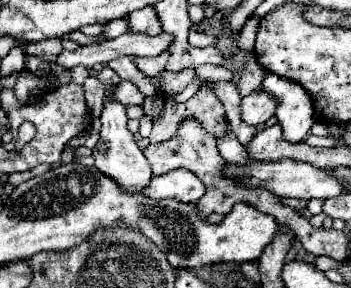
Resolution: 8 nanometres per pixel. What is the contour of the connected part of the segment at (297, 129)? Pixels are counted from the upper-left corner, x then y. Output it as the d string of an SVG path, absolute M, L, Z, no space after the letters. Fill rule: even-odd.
M266 73L260 91L276 99L276 119L282 127L282 135L290 143L304 141L314 125L314 105L310 95L294 81L282 79L274 73Z

